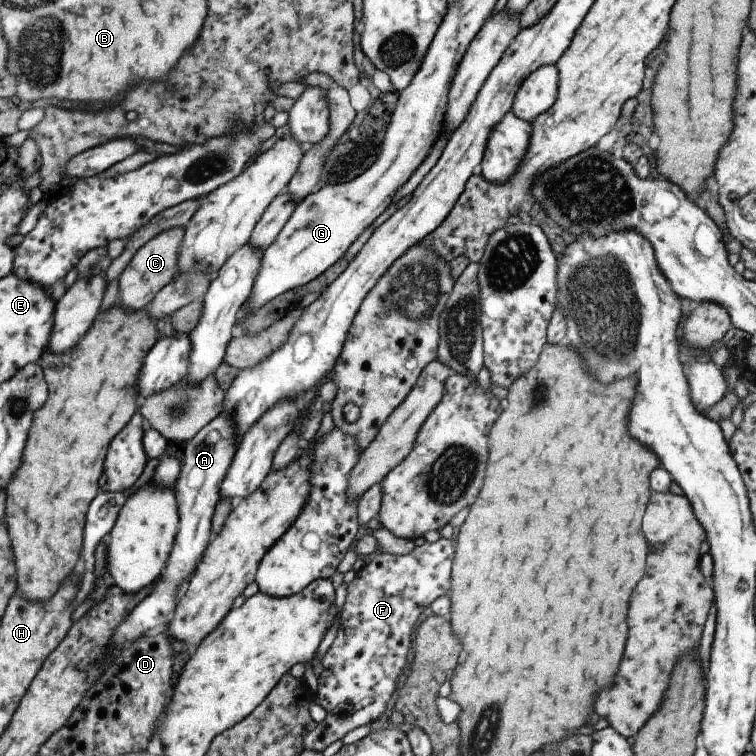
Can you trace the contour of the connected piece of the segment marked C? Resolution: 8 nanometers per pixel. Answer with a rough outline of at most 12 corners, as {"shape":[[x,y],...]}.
{"shape":[[184,227],[158,232],[120,272],[119,305],[147,306],[177,273]]}

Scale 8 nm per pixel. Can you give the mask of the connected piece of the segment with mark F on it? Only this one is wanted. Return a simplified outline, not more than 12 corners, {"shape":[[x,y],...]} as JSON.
{"shape":[[454,548],[376,551],[346,584],[303,737],[321,752],[387,714]]}

